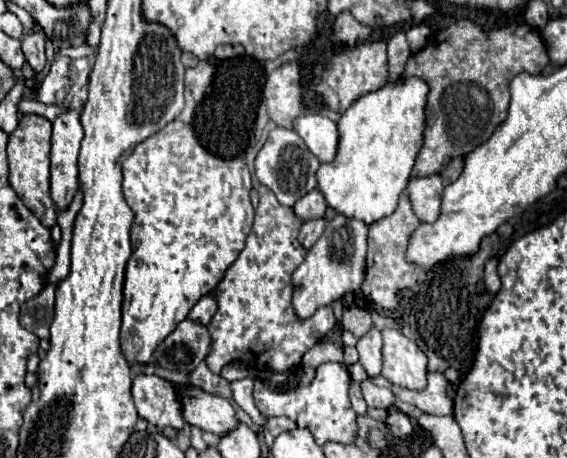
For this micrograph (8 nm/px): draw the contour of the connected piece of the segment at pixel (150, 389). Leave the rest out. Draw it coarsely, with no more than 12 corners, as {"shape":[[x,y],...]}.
{"shape":[[136,375],[138,415],[160,429],[184,427],[178,389],[158,375]]}

